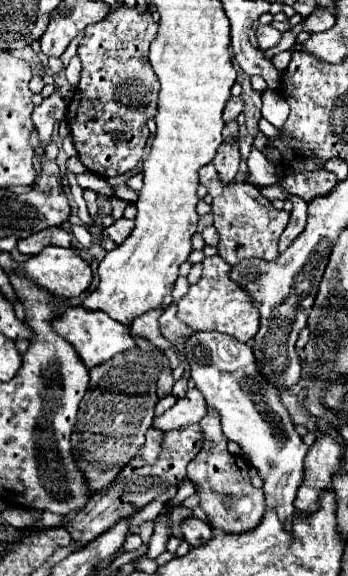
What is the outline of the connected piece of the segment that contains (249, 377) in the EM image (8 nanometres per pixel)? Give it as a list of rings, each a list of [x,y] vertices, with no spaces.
[[[216,331],[194,333],[186,341],[186,357],[192,367],[192,381],[206,397],[222,421],[228,441],[240,445],[240,457],[246,459],[264,479],[266,507],[274,509],[278,519],[290,531],[294,517],[294,497],[302,485],[302,461],[308,447],[294,429],[288,409],[280,399],[280,391],[260,377],[252,347]]]

